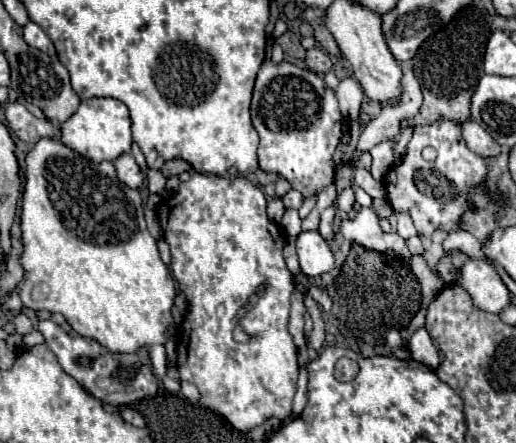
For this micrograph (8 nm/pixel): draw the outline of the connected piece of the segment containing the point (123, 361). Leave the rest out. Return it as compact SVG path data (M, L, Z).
M53 320L39 322L39 332L45 336L45 342L57 356L61 368L69 376L73 376L93 398L113 406L129 406L137 400L157 394L157 376L151 372L147 348L141 348L135 354L109 354L95 340L83 336L73 338L69 334L63 334Z

